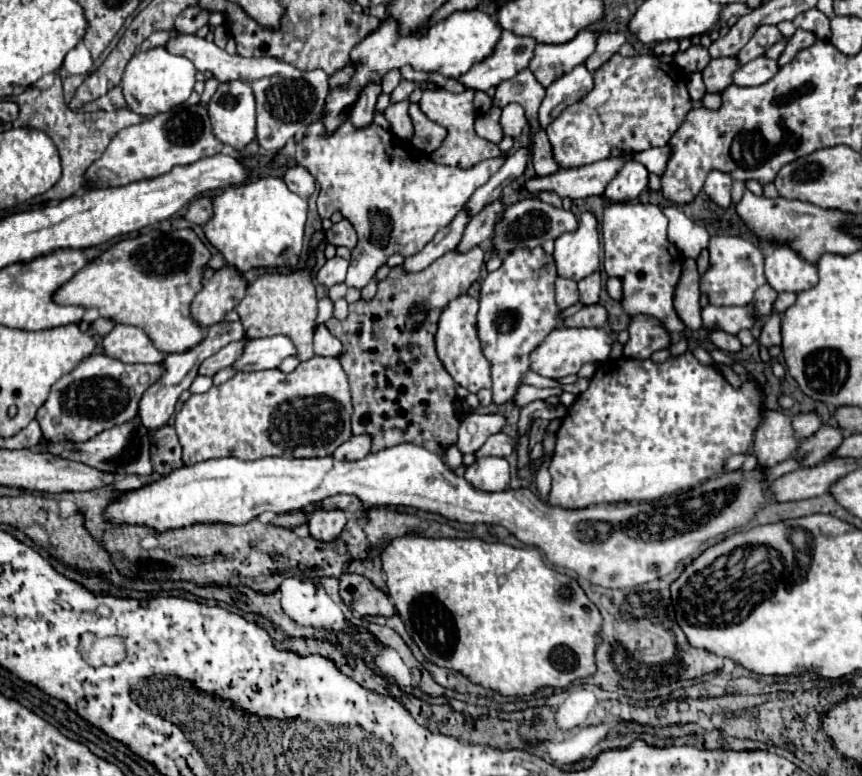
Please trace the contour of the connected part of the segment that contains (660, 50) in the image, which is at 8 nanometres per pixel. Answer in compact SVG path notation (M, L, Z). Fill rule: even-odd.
M668 39L668 41L658 41L654 45L654 53L656 55L674 55L678 51L678 41L676 39Z

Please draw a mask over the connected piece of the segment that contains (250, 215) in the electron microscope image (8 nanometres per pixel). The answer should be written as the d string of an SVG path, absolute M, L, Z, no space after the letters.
M258 177L232 185L212 199L214 215L202 225L206 239L240 273L254 267L294 267L302 253L308 203L292 193L280 177Z

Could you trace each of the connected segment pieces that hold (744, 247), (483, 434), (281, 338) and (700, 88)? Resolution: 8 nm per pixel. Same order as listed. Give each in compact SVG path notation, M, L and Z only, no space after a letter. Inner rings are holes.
M714 235L708 245L708 253L710 267L702 275L700 291L706 293L714 305L748 305L754 299L756 289L766 283L762 251L744 237Z
M470 413L462 415L458 429L458 447L462 453L476 453L490 435L500 433L506 425L506 417L500 413Z
M272 335L262 339L250 339L244 357L236 361L238 371L262 371L276 369L286 357L296 355L294 343L286 335Z
M692 73L690 75L690 79L688 79L688 93L690 93L690 99L694 101L694 105L698 105L702 101L702 97L706 95L700 73Z

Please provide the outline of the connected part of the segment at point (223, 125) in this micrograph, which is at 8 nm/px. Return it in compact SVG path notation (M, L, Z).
M244 81L220 83L208 103L208 115L214 135L240 151L256 139L256 111L252 87Z

